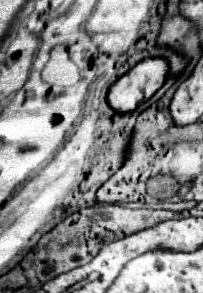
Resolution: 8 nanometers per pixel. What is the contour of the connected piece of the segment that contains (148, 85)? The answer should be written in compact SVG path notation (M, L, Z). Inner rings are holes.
M148 57L122 75L108 93L108 103L118 113L130 113L148 101L166 81L170 63L164 57Z

